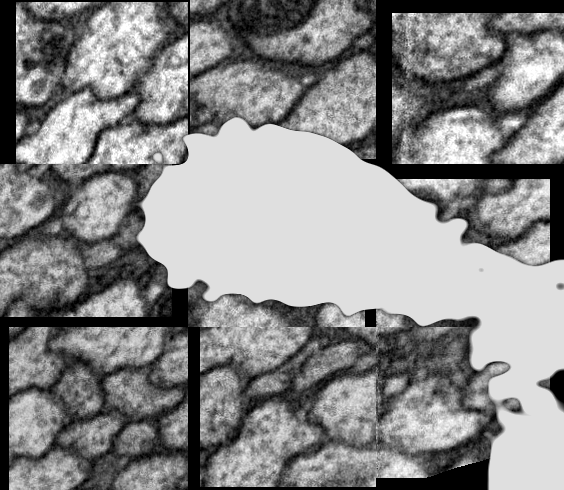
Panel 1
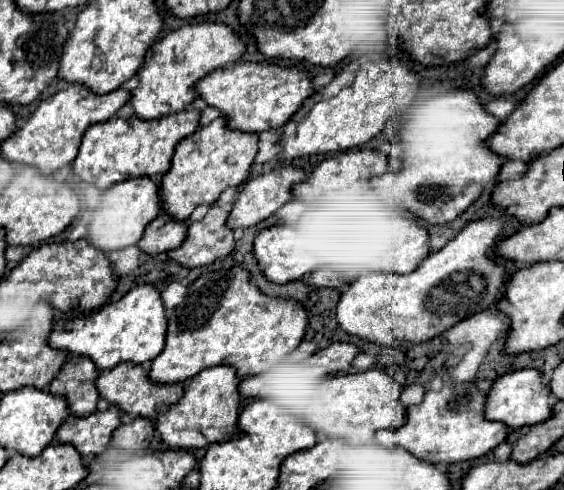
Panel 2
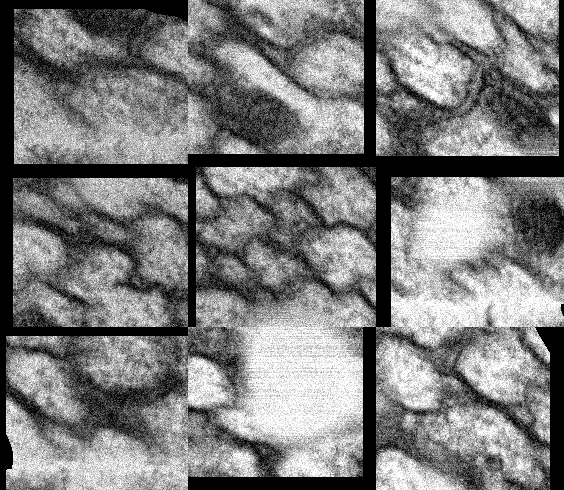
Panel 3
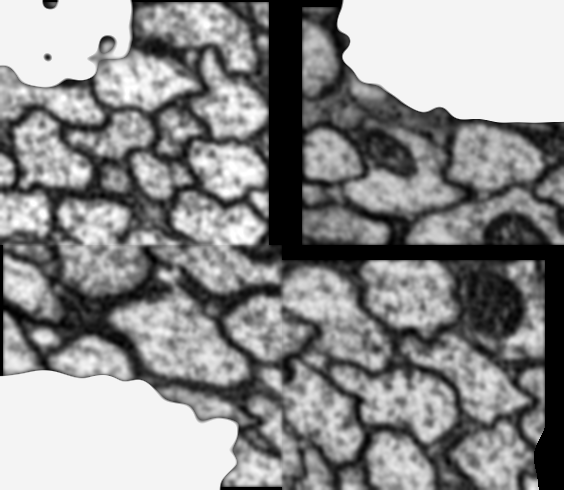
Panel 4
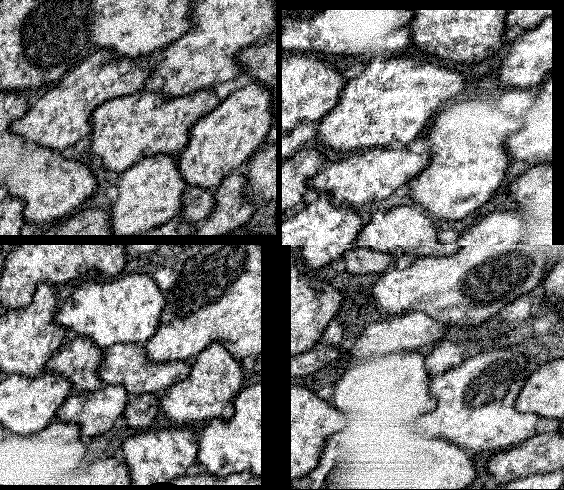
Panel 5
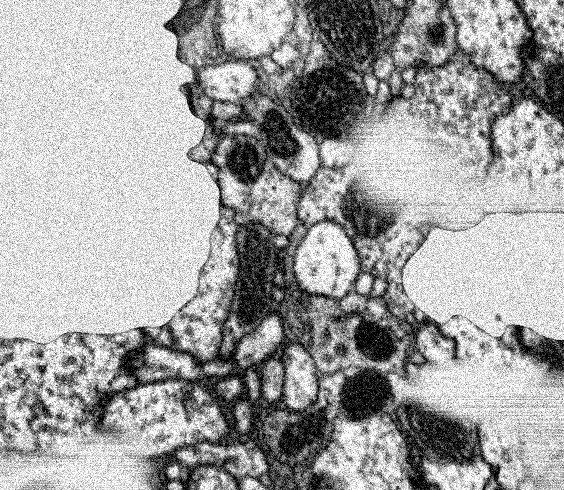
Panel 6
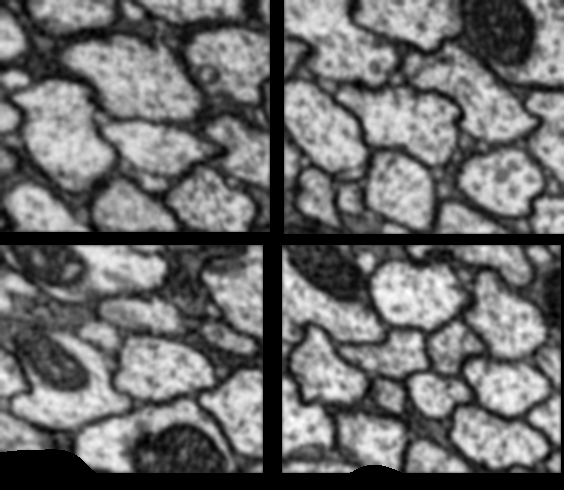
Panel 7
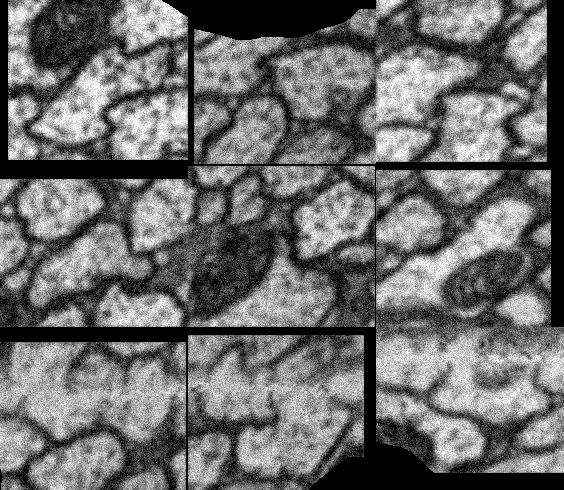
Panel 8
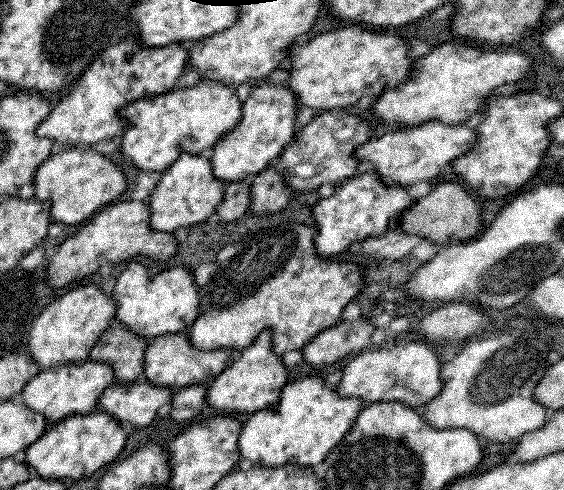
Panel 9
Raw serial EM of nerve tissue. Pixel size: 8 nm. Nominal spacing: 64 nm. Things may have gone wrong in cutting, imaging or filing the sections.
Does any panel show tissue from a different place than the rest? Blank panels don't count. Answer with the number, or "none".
6

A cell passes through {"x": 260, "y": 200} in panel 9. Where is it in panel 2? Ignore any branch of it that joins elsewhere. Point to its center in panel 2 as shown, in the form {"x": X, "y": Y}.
{"x": 209, "y": 241}

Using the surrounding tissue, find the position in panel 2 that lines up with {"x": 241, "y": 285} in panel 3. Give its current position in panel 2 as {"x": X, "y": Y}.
{"x": 133, "y": 445}

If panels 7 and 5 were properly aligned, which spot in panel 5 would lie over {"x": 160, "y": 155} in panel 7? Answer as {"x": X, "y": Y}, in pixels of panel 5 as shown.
{"x": 377, "y": 178}

